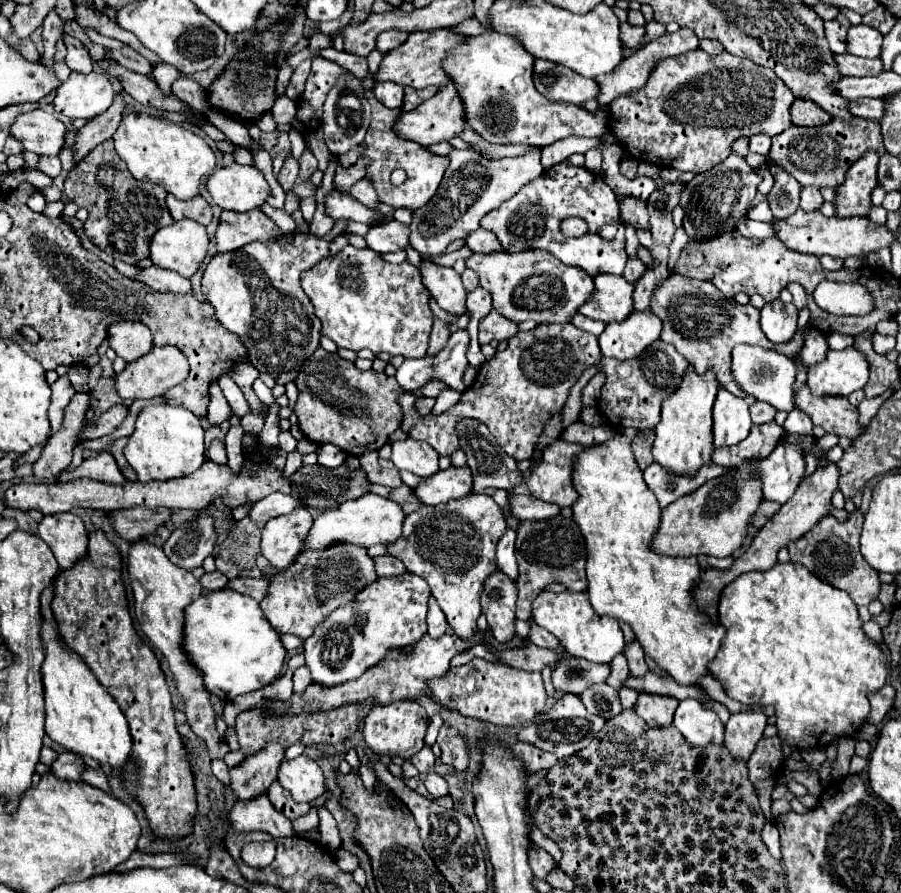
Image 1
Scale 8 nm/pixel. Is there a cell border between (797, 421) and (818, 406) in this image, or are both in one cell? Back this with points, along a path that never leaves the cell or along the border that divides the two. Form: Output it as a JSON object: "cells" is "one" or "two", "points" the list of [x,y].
{"cells":"two","points":[[795,408],[801,409],[803,412],[805,412],[805,414],[808,414],[809,418],[812,420],[812,423],[815,426]]}

